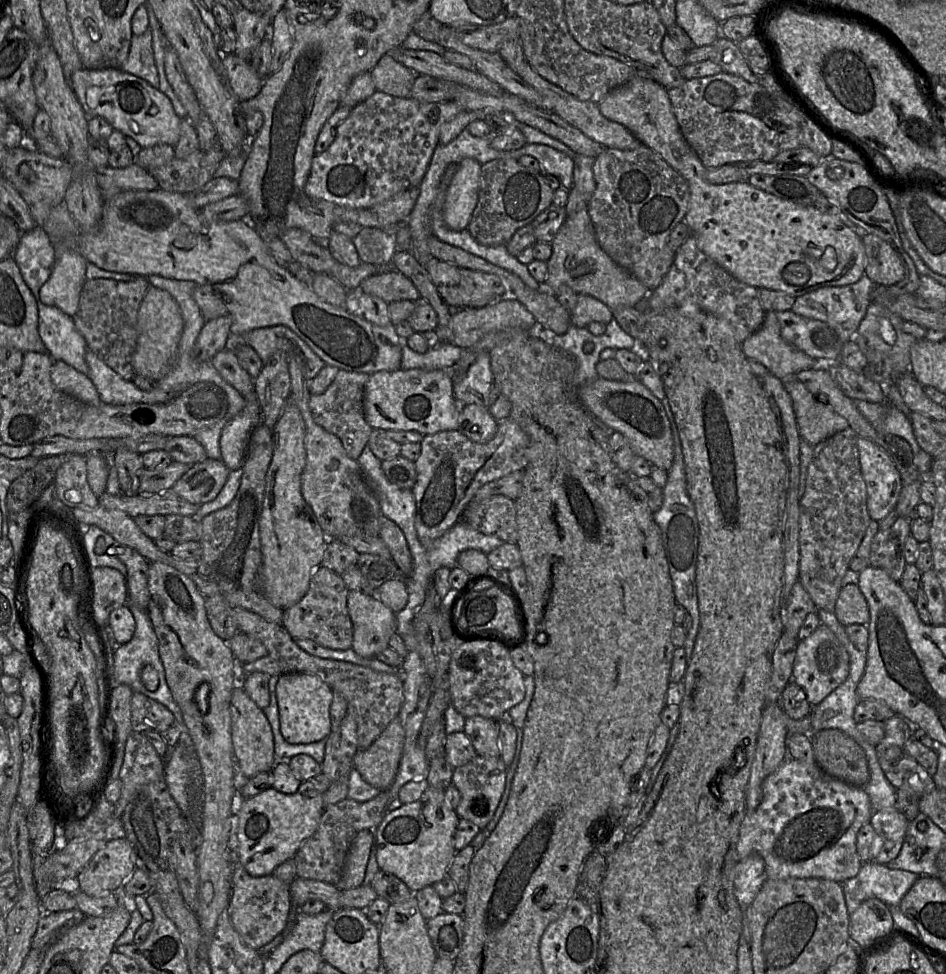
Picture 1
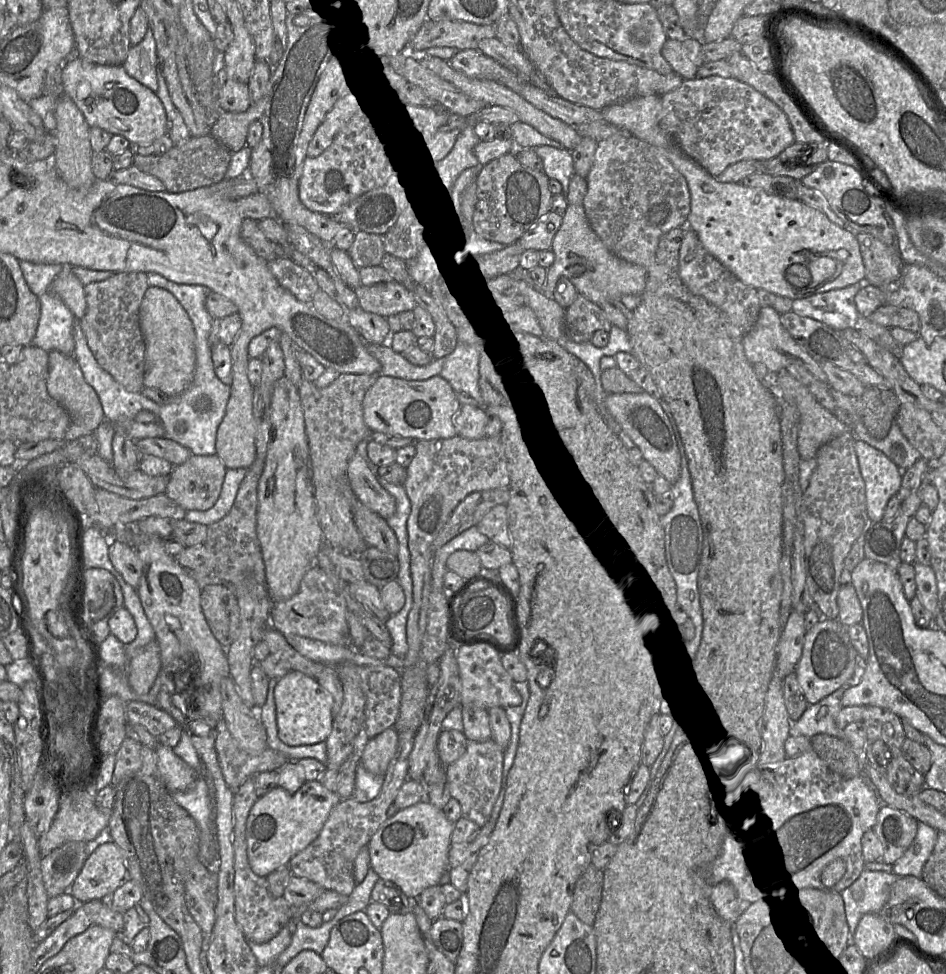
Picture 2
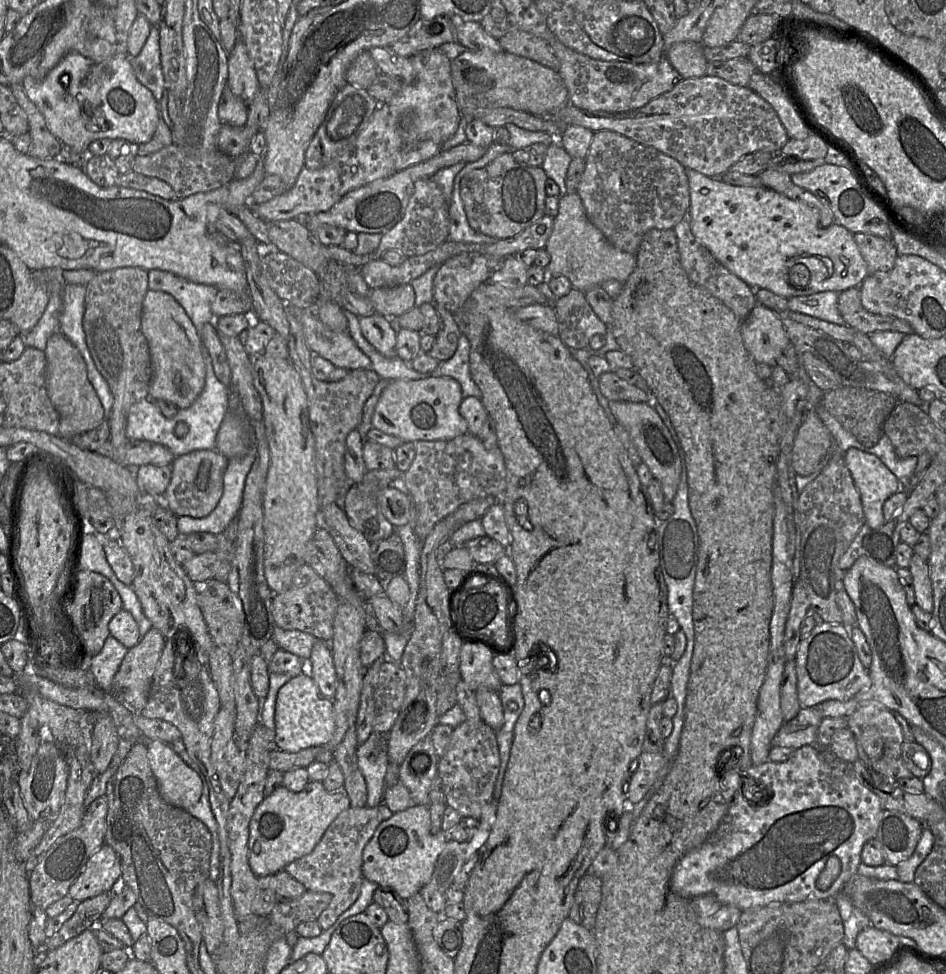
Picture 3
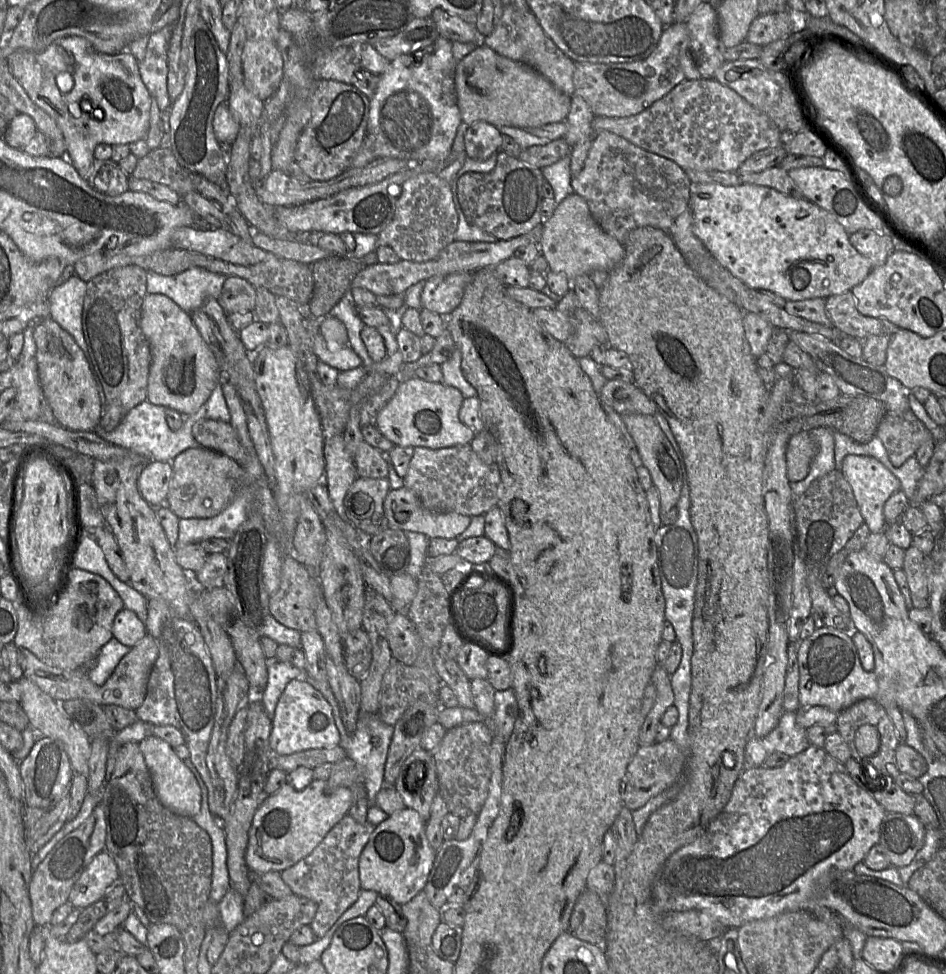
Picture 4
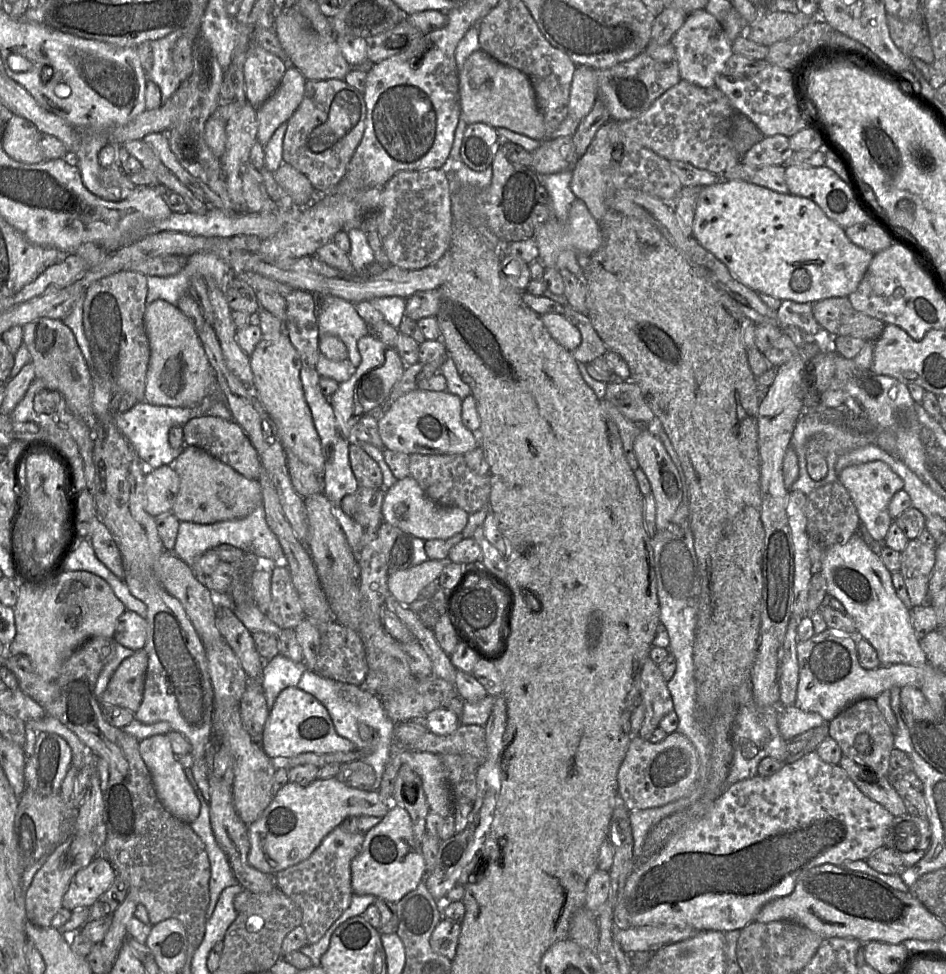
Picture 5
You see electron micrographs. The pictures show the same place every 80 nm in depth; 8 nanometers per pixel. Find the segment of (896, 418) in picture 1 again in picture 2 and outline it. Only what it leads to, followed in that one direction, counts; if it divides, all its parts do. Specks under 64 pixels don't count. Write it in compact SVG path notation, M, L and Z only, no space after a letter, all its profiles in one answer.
M893 421L885 437L880 440L871 437L862 425L854 425L849 429L856 439L862 440L889 457L898 468L904 472L920 459L920 453L915 449L902 434L898 424Z

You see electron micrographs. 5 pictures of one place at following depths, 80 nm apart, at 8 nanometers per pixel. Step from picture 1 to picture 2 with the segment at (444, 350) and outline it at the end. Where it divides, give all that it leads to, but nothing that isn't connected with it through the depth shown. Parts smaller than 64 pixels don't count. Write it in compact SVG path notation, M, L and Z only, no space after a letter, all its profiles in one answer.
M361 336L367 351L380 365L379 374L407 380L424 380L438 375L445 362L444 358L433 358L428 364L418 366L410 363L403 354L394 351L389 343L375 344Z

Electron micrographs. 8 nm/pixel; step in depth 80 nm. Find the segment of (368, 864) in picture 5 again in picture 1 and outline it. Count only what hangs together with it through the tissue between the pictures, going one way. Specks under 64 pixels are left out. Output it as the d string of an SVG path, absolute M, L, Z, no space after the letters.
M430 787L417 801L387 812L375 832L379 869L403 881L412 893L448 877L448 869L457 851L454 835L460 818L445 800L445 790Z

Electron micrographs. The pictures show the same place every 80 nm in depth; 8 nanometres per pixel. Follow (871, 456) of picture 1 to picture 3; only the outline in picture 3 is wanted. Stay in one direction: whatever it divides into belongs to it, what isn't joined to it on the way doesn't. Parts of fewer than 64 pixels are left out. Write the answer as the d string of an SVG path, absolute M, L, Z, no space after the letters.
M857 448L848 449L844 461L860 494L865 523L879 528L885 523L883 505L902 488L901 482L877 456Z

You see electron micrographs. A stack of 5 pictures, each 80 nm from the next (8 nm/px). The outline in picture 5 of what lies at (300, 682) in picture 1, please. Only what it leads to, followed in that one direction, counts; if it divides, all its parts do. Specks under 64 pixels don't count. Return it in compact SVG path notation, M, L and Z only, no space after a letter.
M297 686L284 689L276 698L265 723L260 746L271 759L288 759L304 752L335 753L355 750L352 742L337 733L325 706Z

